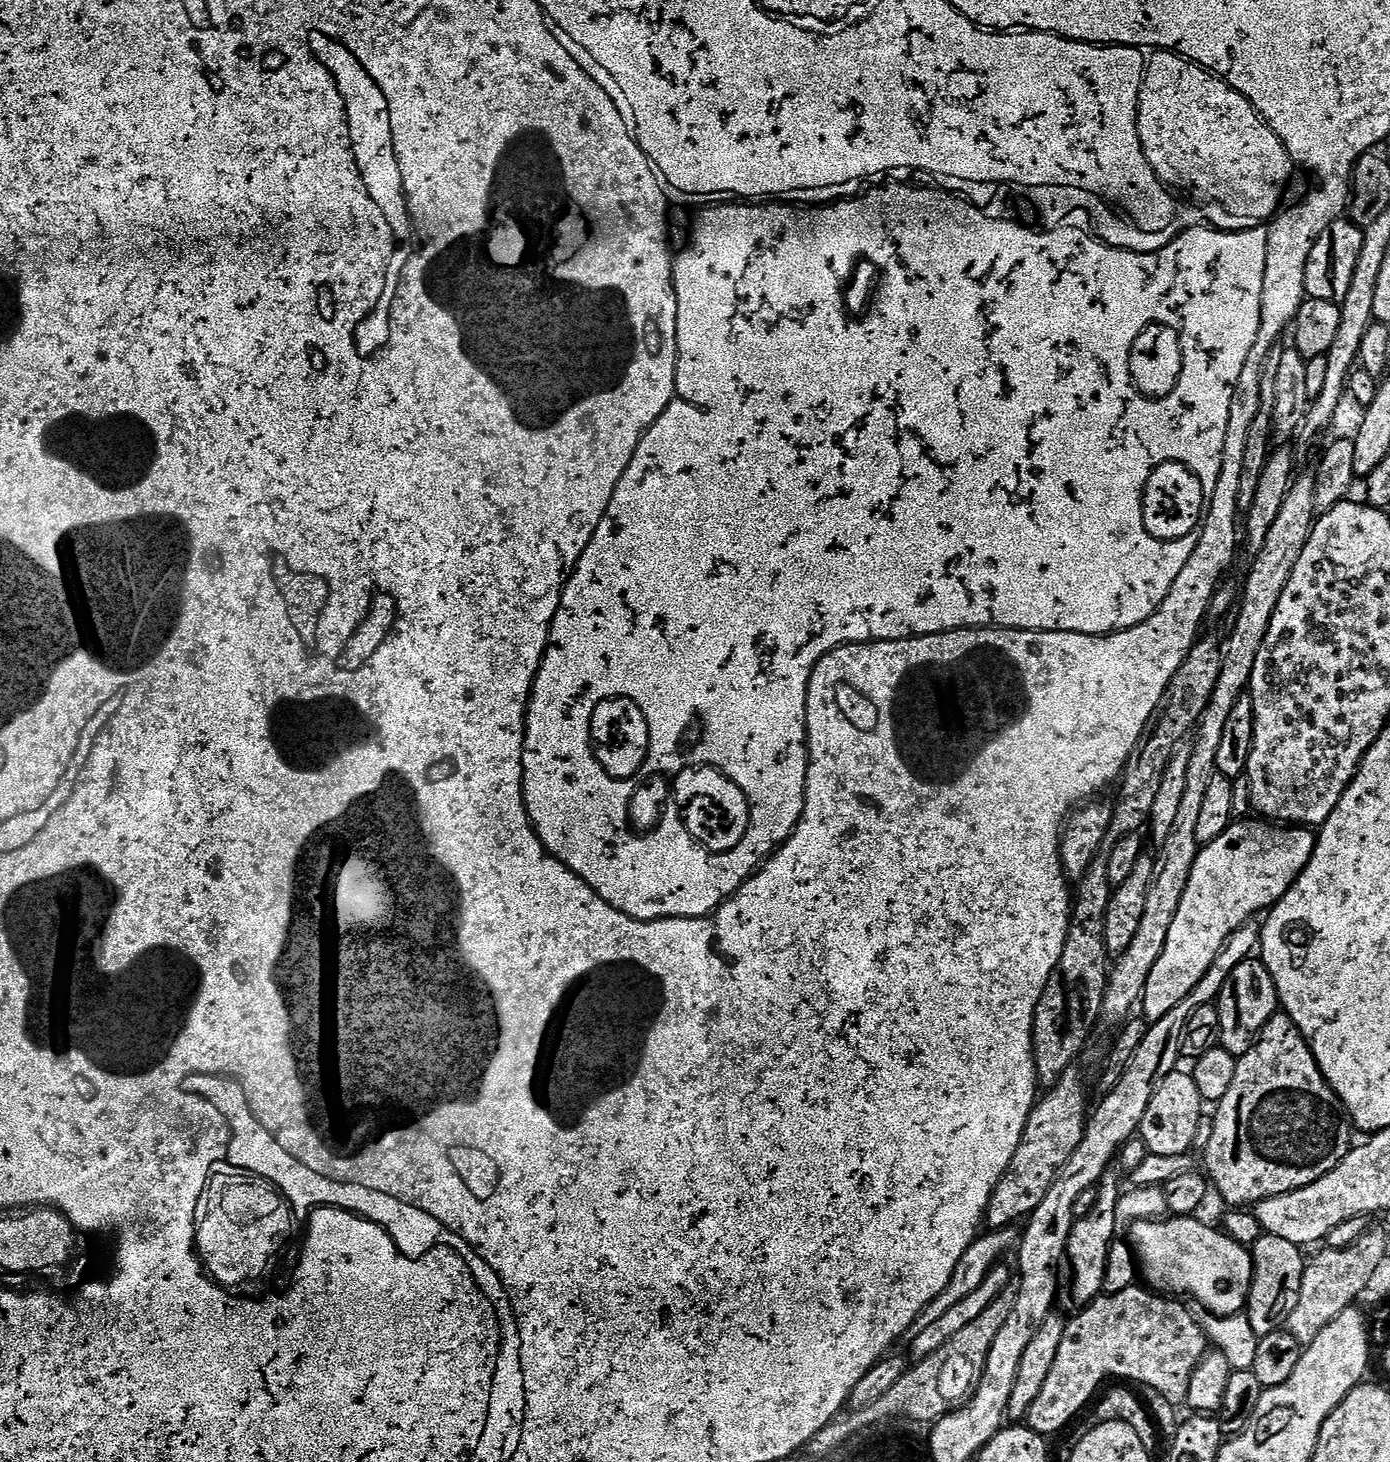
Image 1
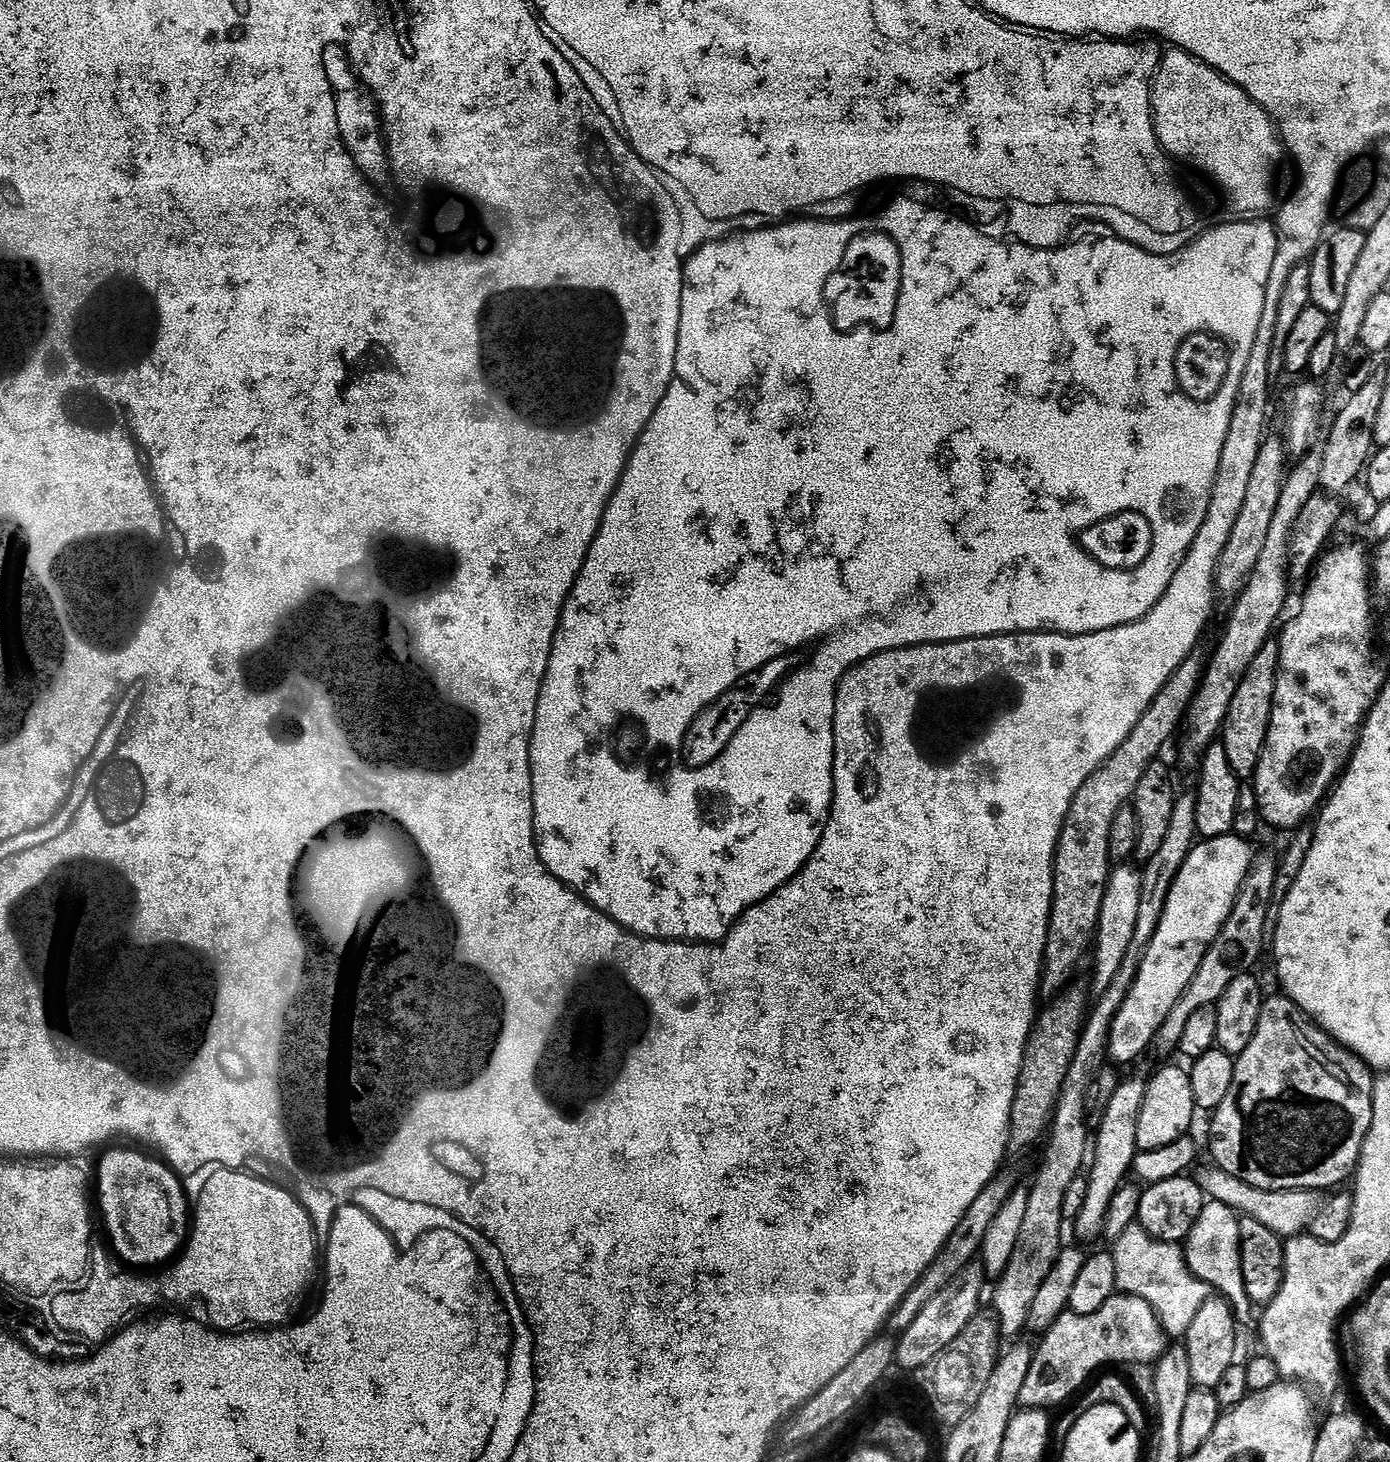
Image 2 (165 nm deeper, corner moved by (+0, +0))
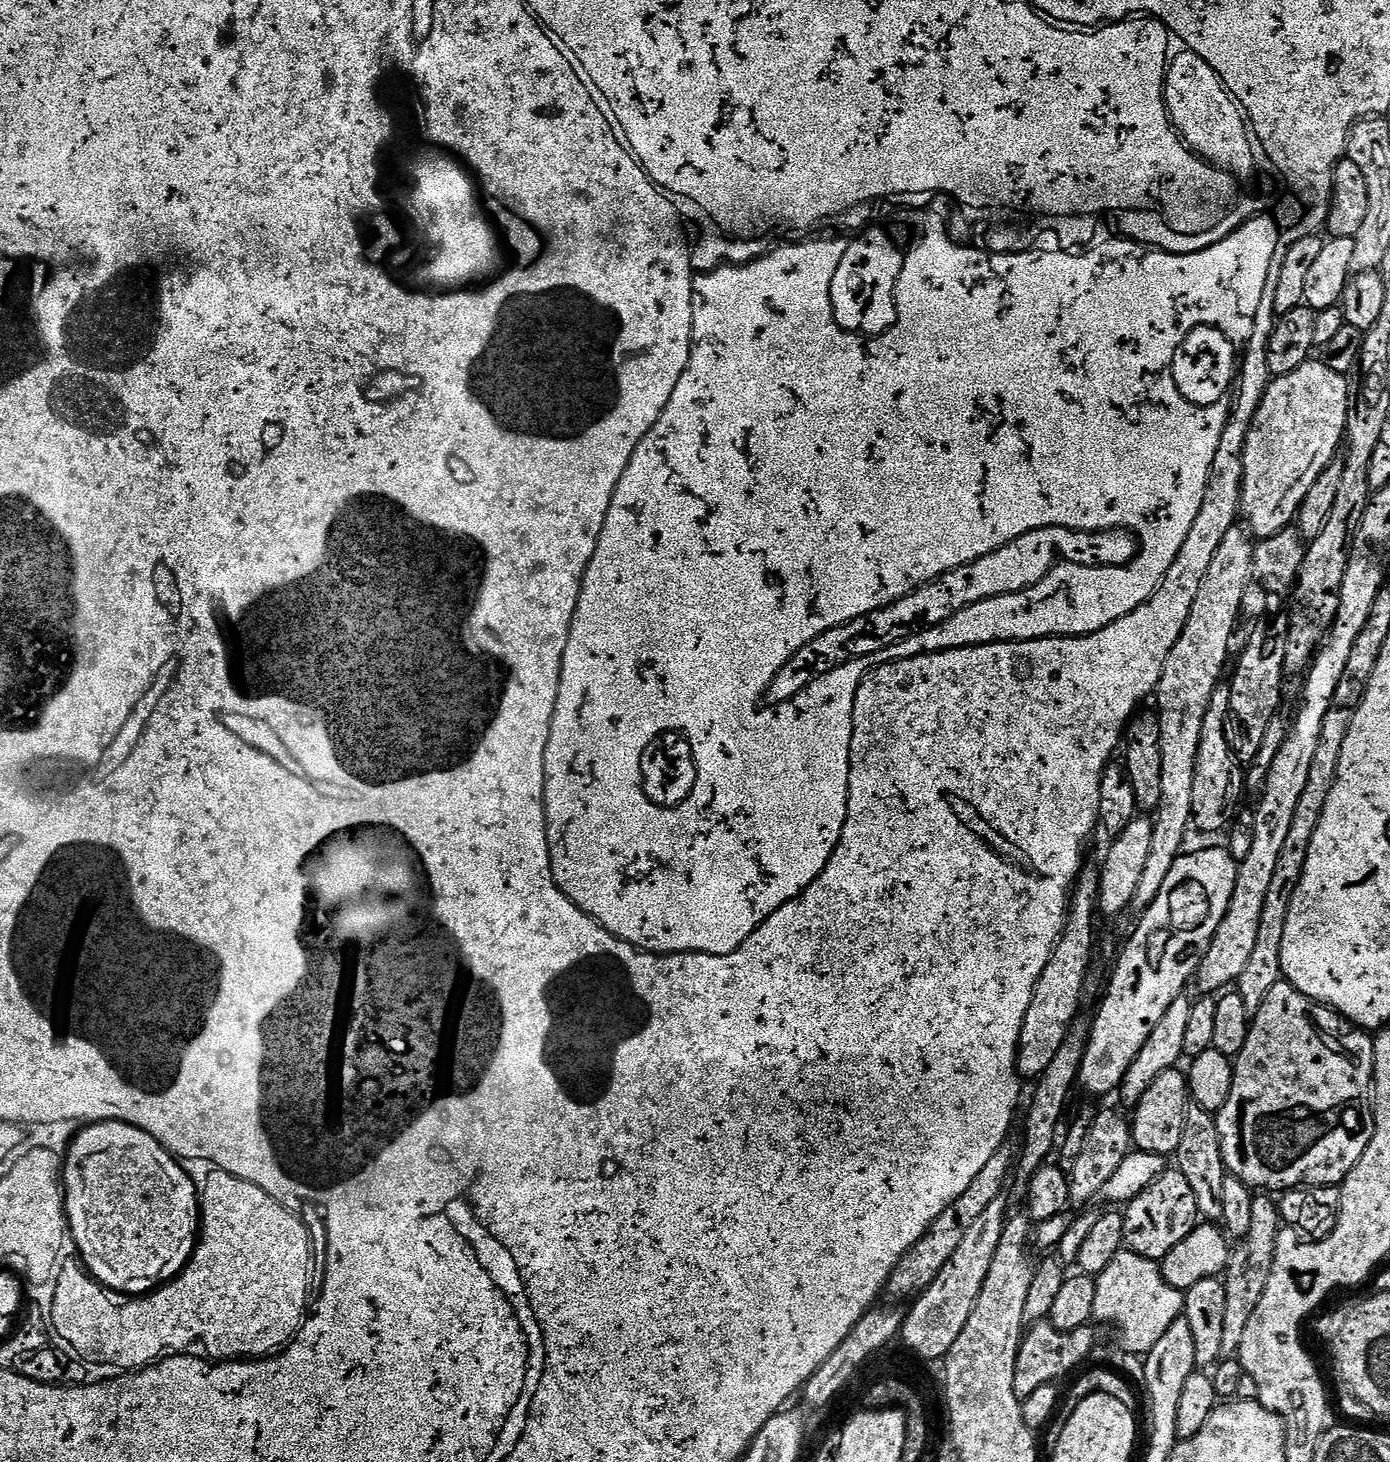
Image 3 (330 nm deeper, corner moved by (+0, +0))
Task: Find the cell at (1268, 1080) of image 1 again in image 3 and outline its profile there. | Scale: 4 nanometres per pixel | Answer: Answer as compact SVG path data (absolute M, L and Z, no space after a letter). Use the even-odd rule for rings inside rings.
M1281 982L1266 994L1266 1002L1254 1013L1250 1034L1246 1038L1246 1046L1234 1058L1234 1082L1230 1086L1230 1098L1226 1098L1226 1106L1215 1113L1218 1134L1221 1138L1221 1154L1227 1171L1237 1176L1244 1184L1253 1190L1267 1190L1269 1193L1283 1193L1285 1190L1301 1187L1305 1182L1309 1185L1341 1185L1354 1170L1358 1158L1370 1146L1370 1138L1374 1134L1374 1114L1372 1113L1372 1071L1374 1070L1374 1040L1367 1031L1361 1030L1349 1020L1341 1019L1340 1023L1340 1052L1336 1049L1336 1040L1327 1036L1322 1029L1308 1016L1316 1016L1322 1012L1321 1005L1309 996L1303 996L1293 984Z

